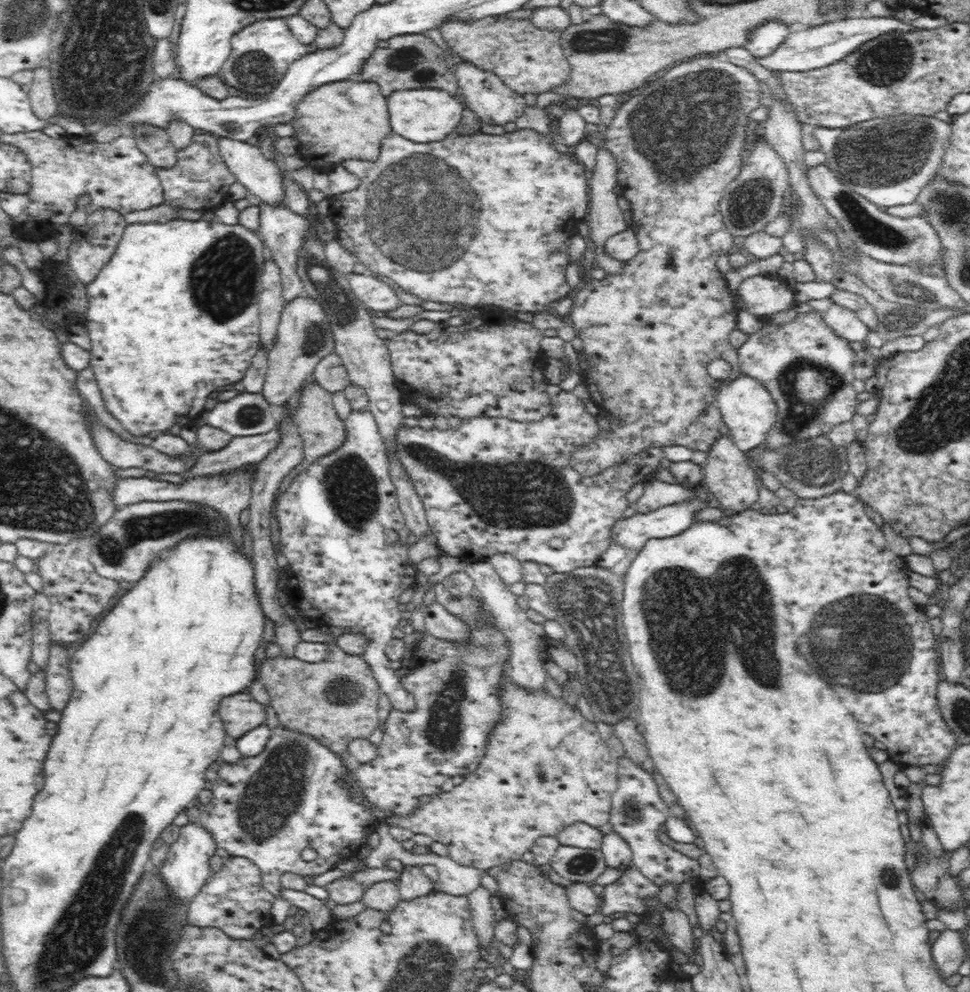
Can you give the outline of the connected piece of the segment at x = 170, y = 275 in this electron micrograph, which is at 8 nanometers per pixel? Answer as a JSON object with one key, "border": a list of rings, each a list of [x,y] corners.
{"border":[[[172,219],[164,223],[126,225],[124,236],[122,236],[114,255],[87,286],[89,305],[83,323],[88,329],[91,342],[90,367],[96,377],[98,387],[100,387],[104,406],[128,432],[146,441],[146,434],[149,432],[168,432],[175,423],[181,427],[193,427],[205,410],[204,404],[206,404],[206,398],[210,396],[210,392],[243,380],[260,345],[259,296],[263,289],[261,276],[265,261],[264,248],[265,245],[258,238],[257,231],[250,230],[240,223],[230,225],[216,220]]]}

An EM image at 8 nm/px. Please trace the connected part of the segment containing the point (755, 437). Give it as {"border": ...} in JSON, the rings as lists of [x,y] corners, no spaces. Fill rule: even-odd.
{"border":[[[743,374],[730,382],[729,386],[720,389],[716,395],[719,413],[729,428],[728,436],[742,452],[751,454],[763,444],[777,415],[777,406],[770,391],[758,380]]]}

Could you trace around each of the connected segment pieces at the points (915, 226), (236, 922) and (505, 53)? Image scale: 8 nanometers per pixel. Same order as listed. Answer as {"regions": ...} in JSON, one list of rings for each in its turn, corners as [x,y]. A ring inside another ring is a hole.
{"regions":[[[[826,164],[807,170],[810,188],[826,207],[830,216],[842,227],[845,237],[870,258],[893,265],[935,265],[941,258],[942,244],[936,229],[924,216],[898,218],[880,210],[856,191],[844,185]]],[[[230,855],[224,868],[206,880],[201,891],[188,902],[190,924],[223,930],[235,939],[249,939],[264,925],[273,925],[270,908],[277,899],[261,885],[261,872],[250,860]]],[[[494,16],[478,18],[472,22],[446,20],[438,28],[443,39],[462,60],[478,69],[490,71],[501,78],[502,84],[523,95],[551,91],[570,78],[570,63],[562,48],[558,29],[538,29],[531,19],[494,19]]]]}

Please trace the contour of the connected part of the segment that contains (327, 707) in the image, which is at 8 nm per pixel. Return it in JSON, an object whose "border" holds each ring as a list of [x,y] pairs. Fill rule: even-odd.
{"border":[[[332,644],[322,662],[308,663],[296,658],[280,656],[274,659],[265,658],[258,664],[258,679],[265,686],[270,696],[270,705],[278,716],[280,725],[300,734],[316,738],[324,746],[328,746],[334,754],[344,761],[349,756],[348,744],[354,739],[368,739],[379,726],[378,698],[382,694],[378,681],[371,674],[372,669],[362,655],[343,652]]]}

